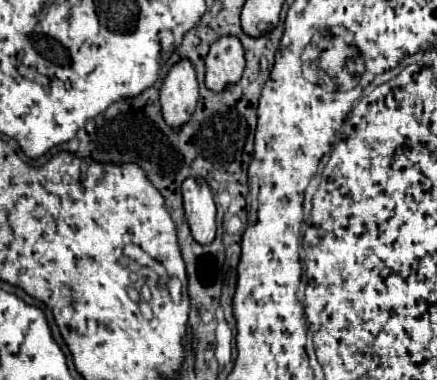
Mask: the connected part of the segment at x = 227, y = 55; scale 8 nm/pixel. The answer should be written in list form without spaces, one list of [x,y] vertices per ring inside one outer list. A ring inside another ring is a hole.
[[[221,36],[217,42],[213,42],[205,58],[205,64],[207,64],[205,84],[209,90],[219,92],[239,82],[245,68],[245,56],[239,38]]]

